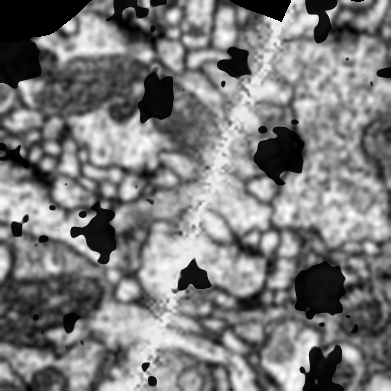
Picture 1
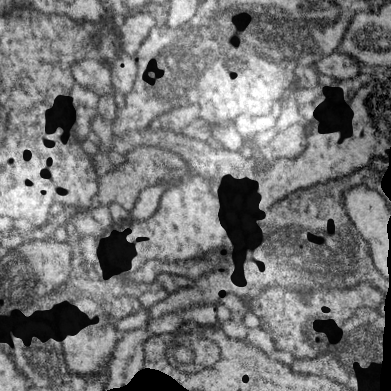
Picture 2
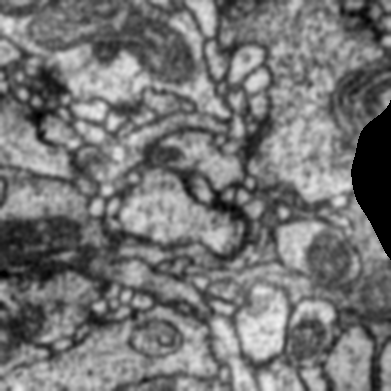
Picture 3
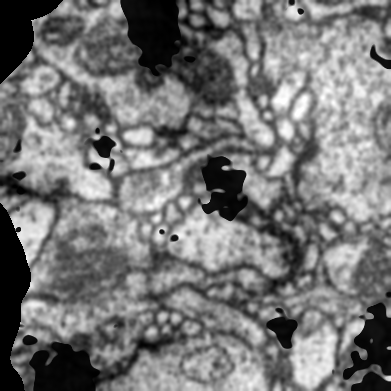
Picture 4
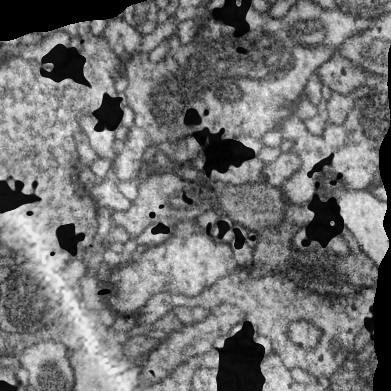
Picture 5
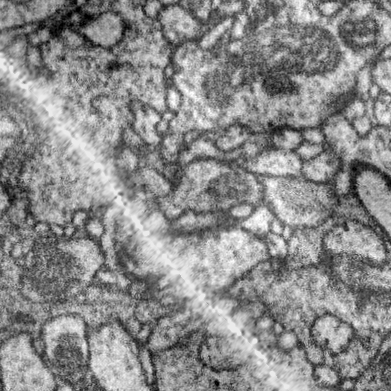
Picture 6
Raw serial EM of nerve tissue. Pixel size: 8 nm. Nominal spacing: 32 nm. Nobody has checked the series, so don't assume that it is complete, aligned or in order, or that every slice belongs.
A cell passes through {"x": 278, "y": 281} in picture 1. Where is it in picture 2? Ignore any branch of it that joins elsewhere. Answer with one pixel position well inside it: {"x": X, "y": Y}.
{"x": 91, "y": 251}

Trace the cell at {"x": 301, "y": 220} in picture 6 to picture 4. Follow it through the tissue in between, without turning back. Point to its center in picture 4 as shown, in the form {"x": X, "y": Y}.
{"x": 141, "y": 194}

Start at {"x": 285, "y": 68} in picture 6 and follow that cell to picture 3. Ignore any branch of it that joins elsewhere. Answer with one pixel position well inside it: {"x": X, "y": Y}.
{"x": 98, "y": 38}

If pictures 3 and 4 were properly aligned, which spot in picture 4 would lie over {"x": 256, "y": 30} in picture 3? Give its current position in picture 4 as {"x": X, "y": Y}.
{"x": 301, "y": 53}

